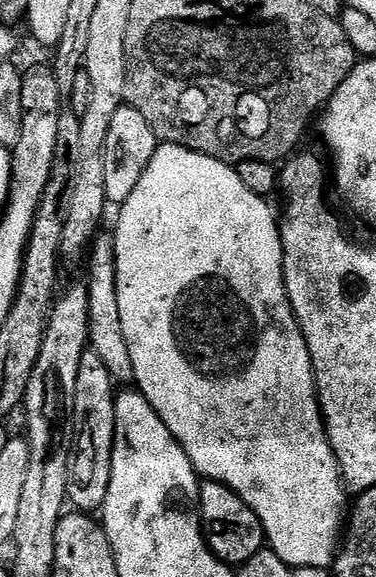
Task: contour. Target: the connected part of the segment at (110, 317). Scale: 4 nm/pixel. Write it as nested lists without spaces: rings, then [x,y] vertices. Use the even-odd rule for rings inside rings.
[[[102,232],[95,237],[92,249],[88,254],[88,266],[90,262],[90,282],[88,281],[86,291],[88,292],[88,320],[90,321],[90,345],[89,349],[104,360],[104,368],[115,380],[122,384],[134,382],[134,369],[132,368],[132,356],[128,356],[128,344],[124,340],[124,328],[120,324],[120,300],[116,300],[116,256],[114,255],[114,240],[109,233]]]

